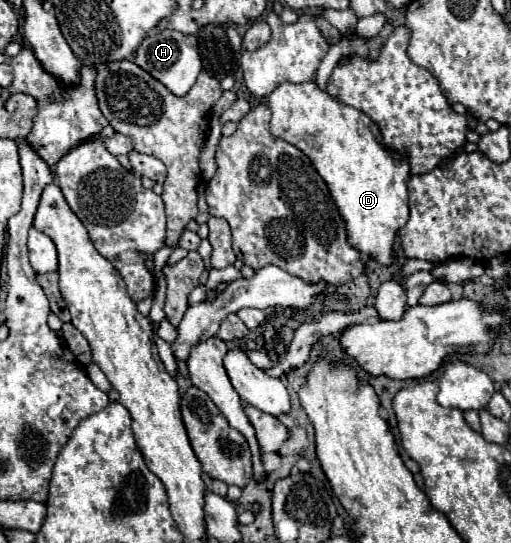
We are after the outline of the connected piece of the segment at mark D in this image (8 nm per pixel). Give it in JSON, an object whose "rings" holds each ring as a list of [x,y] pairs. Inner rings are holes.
{"rings":[[[314,81],[278,85],[268,95],[268,107],[272,111],[270,133],[304,151],[326,181],[344,219],[348,245],[376,259],[380,265],[394,265],[394,239],[398,229],[408,221],[408,159],[386,149],[378,125],[368,115],[342,105],[318,89]]]}

